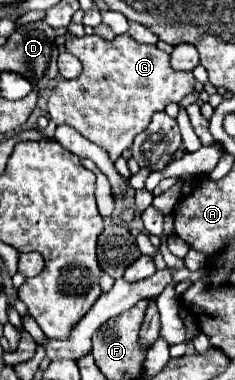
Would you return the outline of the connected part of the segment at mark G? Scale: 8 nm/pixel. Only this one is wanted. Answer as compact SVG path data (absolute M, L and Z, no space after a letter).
M69 33L65 49L69 53L73 53L83 63L83 71L79 77L69 79L69 81L59 81L53 87L51 97L47 101L47 111L57 125L71 125L85 139L103 147L109 153L111 161L117 161L121 157L121 153L133 145L135 135L141 133L143 129L147 129L153 113L163 111L169 103L179 103L185 95L189 95L193 91L193 81L195 81L193 73L179 73L179 71L171 69L169 55L165 51L157 49L155 45L137 43L127 33L115 37L113 41L105 41L97 35L73 37Z

